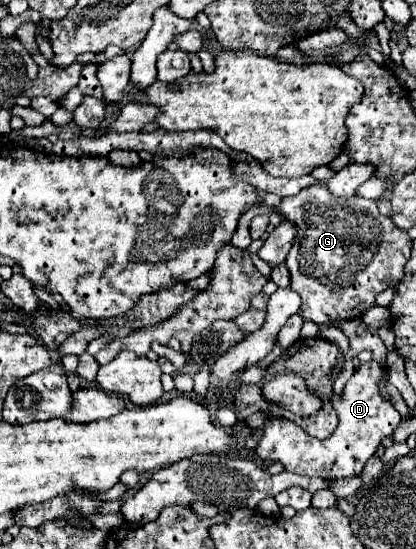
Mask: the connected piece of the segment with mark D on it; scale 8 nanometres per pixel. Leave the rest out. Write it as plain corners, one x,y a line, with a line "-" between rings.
371,359
369,363
359,365
341,395
333,393
331,405
339,413
339,425
327,441
311,437
307,431
285,417
269,417
263,427
263,437
257,445
257,455
263,461
279,461
285,471
307,477
321,477
331,481
339,477
359,475
381,441
385,437
393,437
393,431
399,425
399,413
387,399
381,397
379,381
389,381
389,371

